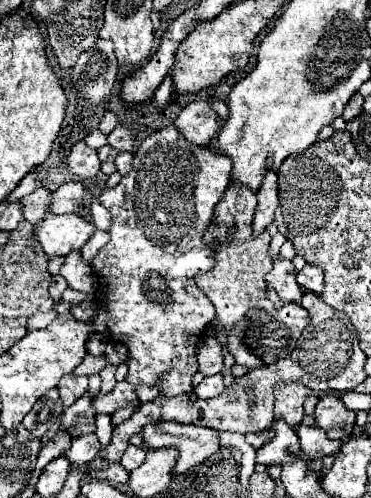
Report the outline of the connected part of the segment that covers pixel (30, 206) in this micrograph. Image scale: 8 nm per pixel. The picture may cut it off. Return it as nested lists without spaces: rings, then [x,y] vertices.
[[[44,186],[36,188],[32,194],[24,196],[22,198],[22,206],[24,206],[24,218],[32,224],[32,226],[38,226],[46,212],[48,212],[48,206],[50,206],[50,190],[46,190]]]

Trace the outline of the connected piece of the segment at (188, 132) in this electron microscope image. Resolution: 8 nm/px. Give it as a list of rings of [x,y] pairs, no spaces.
[[[196,100],[180,110],[174,124],[188,142],[196,146],[208,146],[220,128],[220,118],[204,100]]]

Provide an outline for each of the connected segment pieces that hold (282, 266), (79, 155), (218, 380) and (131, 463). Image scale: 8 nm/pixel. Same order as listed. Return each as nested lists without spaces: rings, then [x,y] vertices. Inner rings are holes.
[[[276,258],[272,270],[266,274],[266,282],[286,302],[296,302],[298,304],[304,296],[302,286],[296,282],[296,272],[294,272],[294,266],[292,266],[290,260]]]
[[[76,142],[68,158],[68,170],[80,180],[94,178],[100,172],[100,160],[96,156],[96,150],[86,146],[86,142]]]
[[[214,374],[214,376],[204,376],[204,380],[194,388],[194,394],[200,398],[214,398],[220,396],[224,392],[224,378],[222,374]]]
[[[130,444],[130,446],[124,450],[120,464],[122,464],[128,472],[132,472],[134,468],[138,468],[138,466],[144,462],[144,456],[146,456],[146,452],[144,452],[142,448],[138,448],[138,446],[132,446],[132,444]]]

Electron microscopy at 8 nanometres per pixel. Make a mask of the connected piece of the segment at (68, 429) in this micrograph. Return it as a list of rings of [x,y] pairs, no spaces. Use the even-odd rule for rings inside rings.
[[[84,394],[78,402],[74,402],[72,406],[64,408],[60,414],[60,428],[70,436],[70,438],[78,438],[82,434],[90,434],[94,432],[94,410],[90,406],[90,398],[92,394]]]

